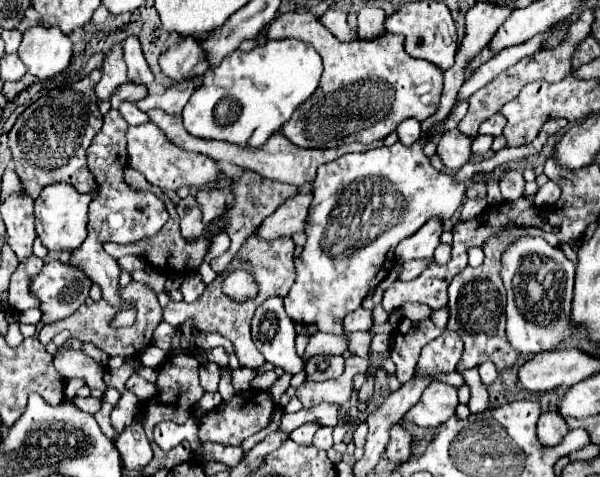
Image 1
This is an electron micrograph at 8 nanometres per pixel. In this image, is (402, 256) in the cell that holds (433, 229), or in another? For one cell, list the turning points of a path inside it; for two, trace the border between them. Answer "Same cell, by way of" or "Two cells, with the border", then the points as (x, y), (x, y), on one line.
Same cell, by way of (408, 246)

